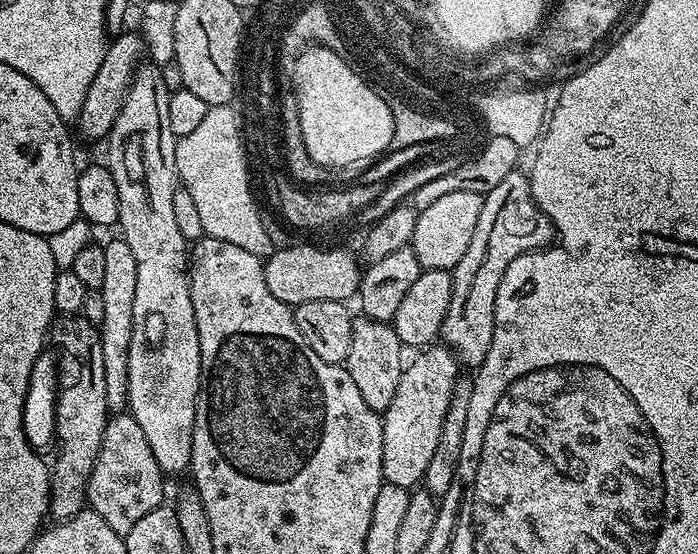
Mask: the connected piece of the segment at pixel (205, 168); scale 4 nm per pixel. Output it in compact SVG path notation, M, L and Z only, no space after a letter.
M218 104L209 107L208 120L210 127L202 128L197 135L183 137L182 142L176 145L179 183L194 198L194 206L200 208L202 226L207 235L234 242L234 246L242 246L242 250L250 250L250 254L267 258L274 251L274 243L271 234L264 229L265 217L254 218L252 200L243 177L240 114L235 112L231 104Z

